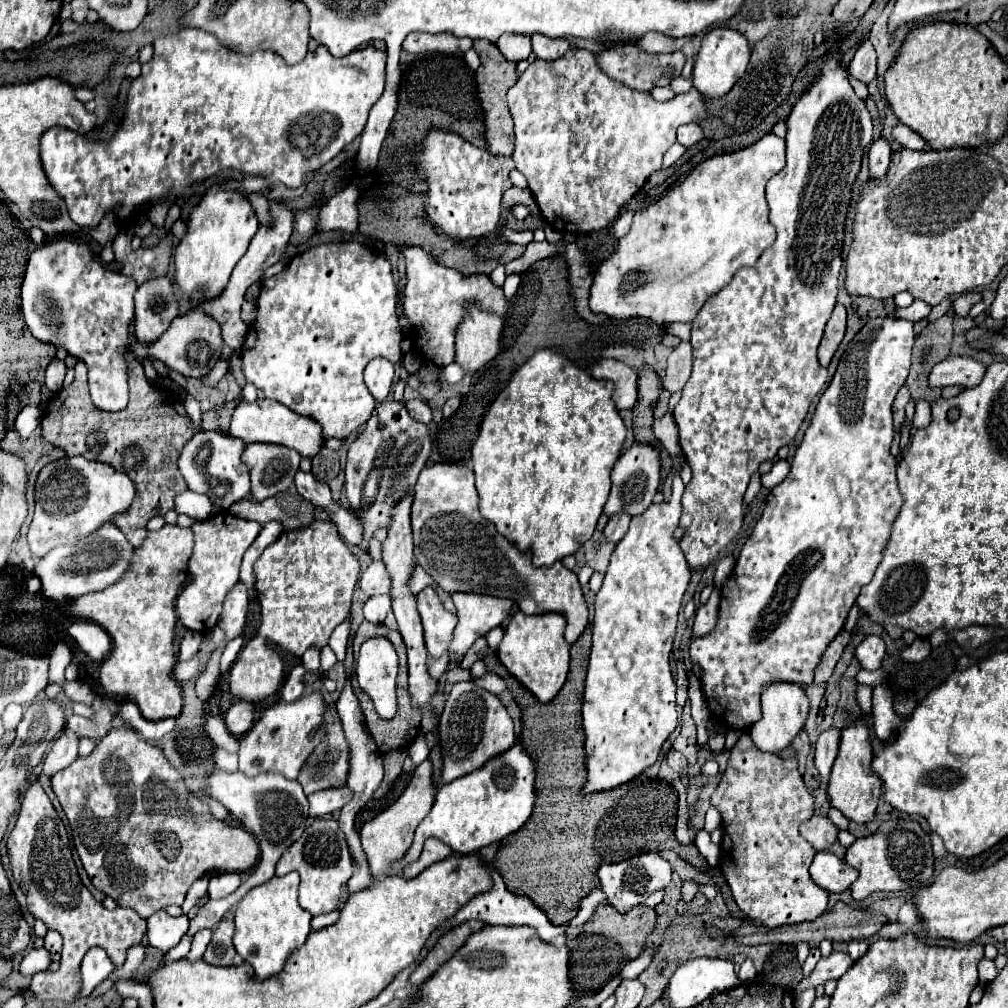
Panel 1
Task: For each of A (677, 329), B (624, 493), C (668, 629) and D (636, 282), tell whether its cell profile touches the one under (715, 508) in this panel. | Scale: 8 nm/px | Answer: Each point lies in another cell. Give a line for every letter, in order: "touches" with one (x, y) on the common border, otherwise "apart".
A: touches (691, 331)
B: apart
C: touches (681, 505)
D: touches (767, 247)

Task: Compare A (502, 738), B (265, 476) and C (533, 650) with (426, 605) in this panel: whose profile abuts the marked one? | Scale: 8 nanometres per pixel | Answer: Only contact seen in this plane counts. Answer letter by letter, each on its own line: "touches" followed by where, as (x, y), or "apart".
A: apart
B: apart
C: apart

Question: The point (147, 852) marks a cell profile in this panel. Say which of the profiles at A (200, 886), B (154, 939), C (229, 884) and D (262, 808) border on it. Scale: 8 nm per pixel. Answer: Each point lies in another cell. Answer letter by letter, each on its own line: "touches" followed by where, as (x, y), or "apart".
A: touches (191, 886)
B: touches (155, 912)
C: touches (226, 871)
D: touches (257, 842)

